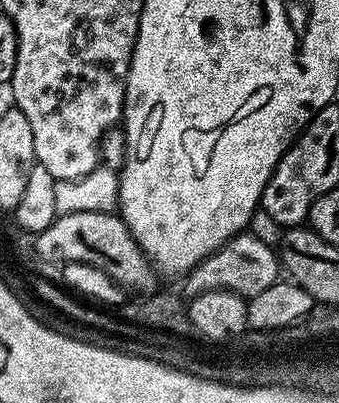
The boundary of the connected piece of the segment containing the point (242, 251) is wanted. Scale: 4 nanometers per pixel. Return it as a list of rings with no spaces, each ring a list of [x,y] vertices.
[[[250,233],[233,235],[226,241],[228,243],[224,247],[216,246],[211,254],[204,257],[182,280],[182,294],[188,300],[210,291],[231,291],[234,295],[250,297],[269,289],[269,285],[280,282],[281,264],[274,246]]]

